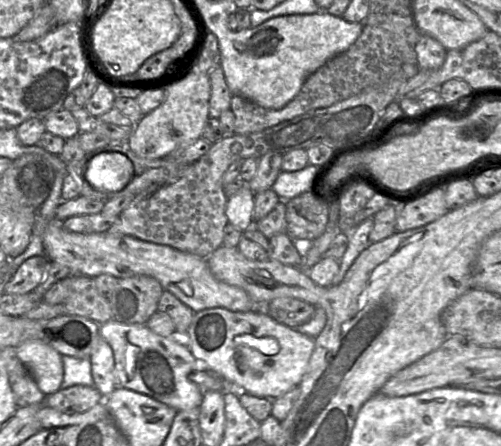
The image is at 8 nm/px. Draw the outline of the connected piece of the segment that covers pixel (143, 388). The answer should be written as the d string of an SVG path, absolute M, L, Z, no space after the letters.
M110 319L99 325L99 335L108 342L114 354L114 375L117 386L129 389L164 403L177 411L199 411L203 391L191 379L191 375L200 367L185 342L176 336L163 337L151 331L146 324L126 324Z

